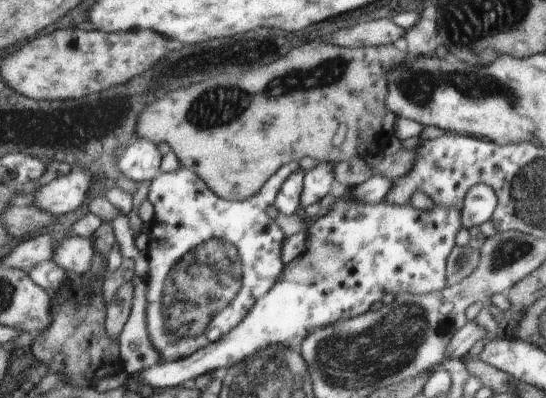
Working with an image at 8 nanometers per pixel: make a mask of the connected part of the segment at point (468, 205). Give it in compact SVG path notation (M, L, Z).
M486 184L472 186L462 204L462 227L472 228L481 226L486 221L490 221L497 206L497 197L494 190Z

